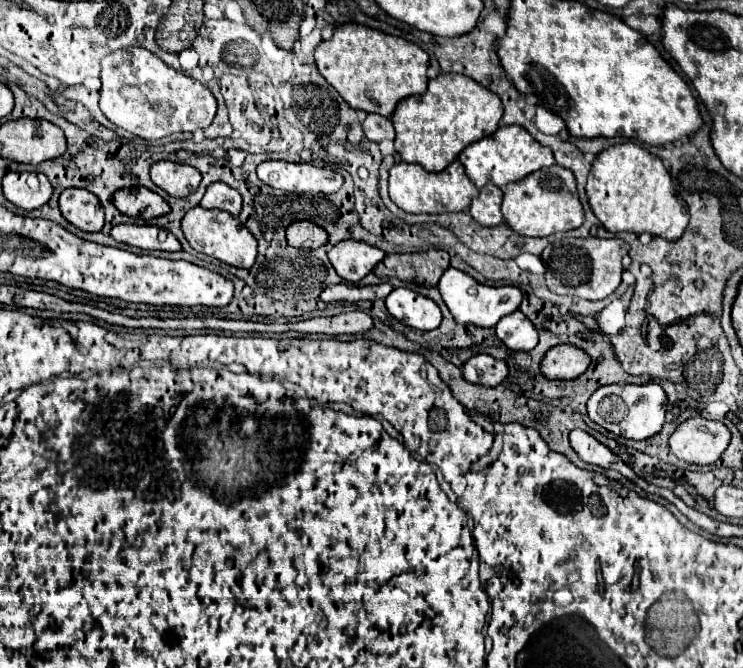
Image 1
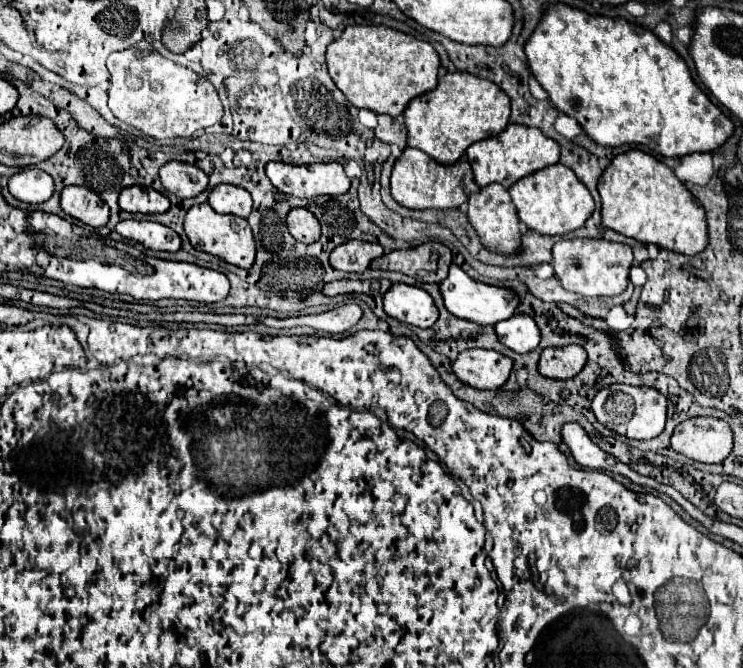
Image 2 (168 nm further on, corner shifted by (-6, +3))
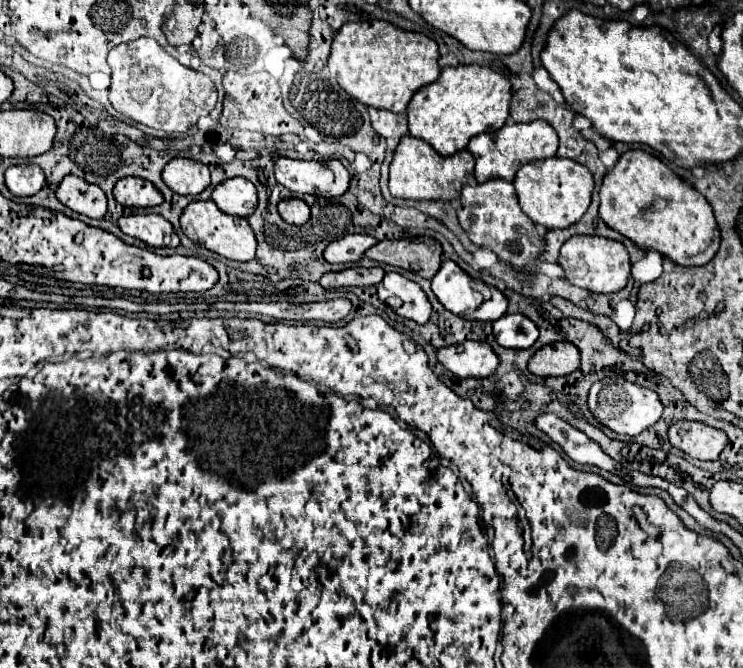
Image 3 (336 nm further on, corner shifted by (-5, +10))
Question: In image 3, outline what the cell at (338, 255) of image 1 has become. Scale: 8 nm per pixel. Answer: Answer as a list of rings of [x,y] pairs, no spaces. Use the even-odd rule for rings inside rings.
[[[347,234],[343,238],[333,240],[325,248],[323,258],[327,262],[341,262],[341,264],[357,262],[363,256],[363,252],[375,244],[377,244],[377,240],[369,234]]]

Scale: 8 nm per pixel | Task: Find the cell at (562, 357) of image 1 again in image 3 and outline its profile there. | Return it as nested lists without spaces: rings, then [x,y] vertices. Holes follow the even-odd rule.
[[[571,342],[543,346],[531,360],[529,372],[537,376],[567,376],[579,368],[579,350]]]

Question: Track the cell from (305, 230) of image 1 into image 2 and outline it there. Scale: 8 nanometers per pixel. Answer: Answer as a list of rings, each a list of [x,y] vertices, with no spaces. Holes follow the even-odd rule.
[[[304,207],[292,209],[288,213],[288,231],[300,243],[316,243],[320,237],[320,223],[318,219]]]

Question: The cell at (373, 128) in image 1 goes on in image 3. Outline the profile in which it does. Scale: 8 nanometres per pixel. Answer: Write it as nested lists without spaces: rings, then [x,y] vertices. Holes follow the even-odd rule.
[[[379,110],[379,120],[373,122],[373,128],[383,138],[393,138],[399,142],[401,136],[407,134],[407,114],[395,114],[389,110]]]

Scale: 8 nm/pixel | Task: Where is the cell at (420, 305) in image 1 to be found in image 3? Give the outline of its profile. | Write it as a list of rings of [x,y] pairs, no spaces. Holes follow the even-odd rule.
[[[387,274],[381,284],[377,284],[377,294],[381,302],[387,302],[387,298],[399,298],[401,306],[393,308],[399,316],[415,320],[417,324],[425,324],[431,316],[431,304],[425,296],[425,292],[421,290],[419,284],[407,280],[401,274]]]

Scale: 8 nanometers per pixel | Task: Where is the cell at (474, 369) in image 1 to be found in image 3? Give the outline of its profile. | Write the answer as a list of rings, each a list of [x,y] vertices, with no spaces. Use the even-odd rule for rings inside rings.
[[[467,340],[459,346],[437,350],[437,360],[459,378],[487,378],[495,372],[499,358],[489,344]]]

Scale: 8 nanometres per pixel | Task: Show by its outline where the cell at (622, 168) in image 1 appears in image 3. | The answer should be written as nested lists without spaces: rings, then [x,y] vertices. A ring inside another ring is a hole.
[[[629,150],[619,158],[615,168],[603,178],[599,198],[601,198],[599,204],[601,220],[609,228],[629,238],[641,250],[657,250],[661,256],[673,260],[679,266],[705,266],[717,254],[721,234],[705,196],[699,194],[687,182],[683,182],[677,174],[673,174],[673,170],[669,170],[661,160],[643,150]]]

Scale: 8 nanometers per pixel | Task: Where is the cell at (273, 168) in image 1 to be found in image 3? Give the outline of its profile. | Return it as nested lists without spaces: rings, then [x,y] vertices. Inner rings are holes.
[[[279,158],[275,162],[275,178],[295,194],[341,196],[349,188],[349,172],[339,160],[303,162]]]

